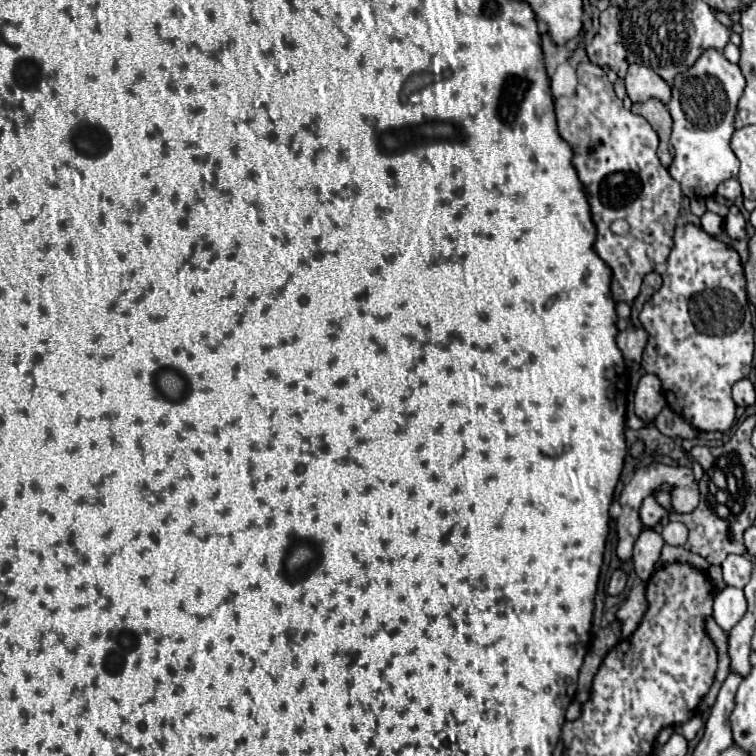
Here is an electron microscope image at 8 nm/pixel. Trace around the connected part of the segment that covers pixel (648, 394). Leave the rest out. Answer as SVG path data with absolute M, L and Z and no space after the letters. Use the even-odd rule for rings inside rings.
M642 375L636 391L634 391L634 411L644 421L654 421L656 413L666 405L662 395L662 385L656 375Z

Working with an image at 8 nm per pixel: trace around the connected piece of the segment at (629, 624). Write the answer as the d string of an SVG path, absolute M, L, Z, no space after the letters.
M636 583L636 585L632 587L626 603L620 607L620 611L618 611L618 615L616 615L616 617L622 621L622 635L624 635L624 637L630 637L630 635L636 631L636 627L638 627L640 619L644 617L646 609L648 609L646 583Z

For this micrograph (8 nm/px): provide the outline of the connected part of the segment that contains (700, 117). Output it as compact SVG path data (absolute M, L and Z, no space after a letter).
M708 49L700 55L700 59L688 69L686 73L680 73L672 83L672 99L668 103L668 111L672 115L672 137L670 143L674 147L674 161L670 165L670 175L676 179L682 187L682 193L686 197L712 197L716 187L738 175L740 161L730 149L730 139L734 133L734 115L736 115L736 103L744 93L744 75L736 63L730 63L720 51Z

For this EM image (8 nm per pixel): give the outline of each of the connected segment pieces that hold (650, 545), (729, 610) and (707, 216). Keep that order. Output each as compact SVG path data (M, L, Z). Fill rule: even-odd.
M642 527L636 543L634 543L634 569L642 581L648 581L654 565L660 557L660 549L664 547L664 539L650 527Z
M726 587L724 591L714 595L714 619L728 633L742 617L744 617L746 601L742 589Z
M706 211L706 213L702 215L702 229L704 229L708 235L712 235L712 237L720 235L720 233L722 233L722 217L716 215L716 213Z

